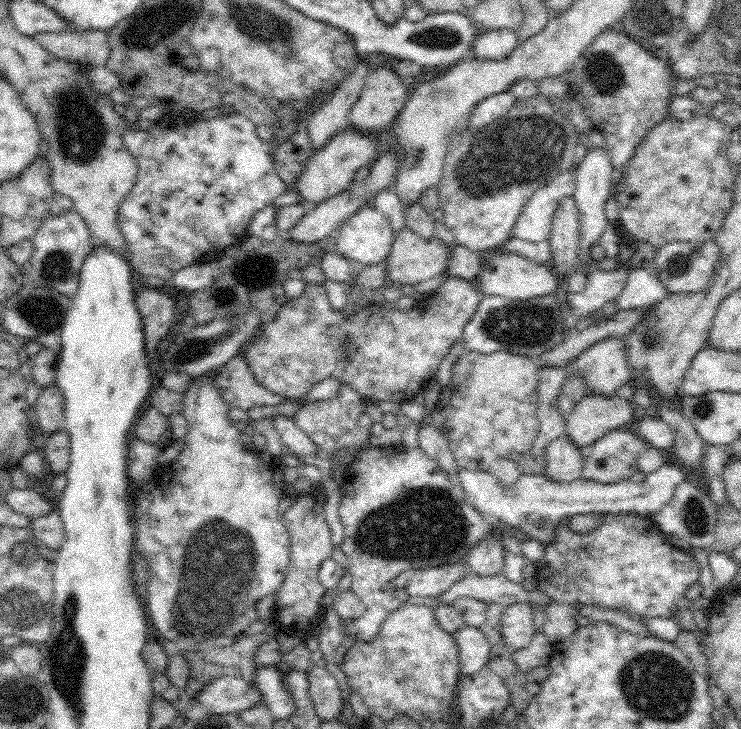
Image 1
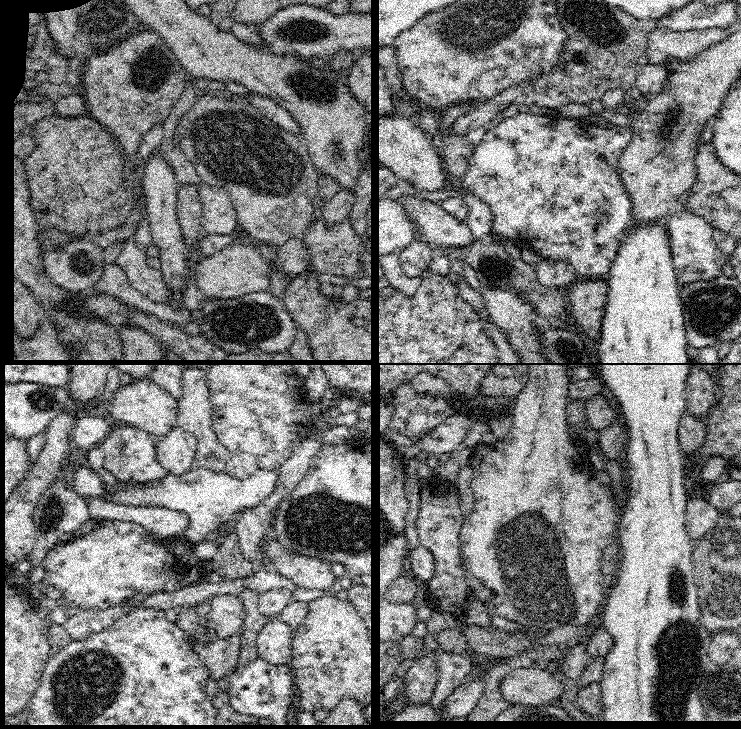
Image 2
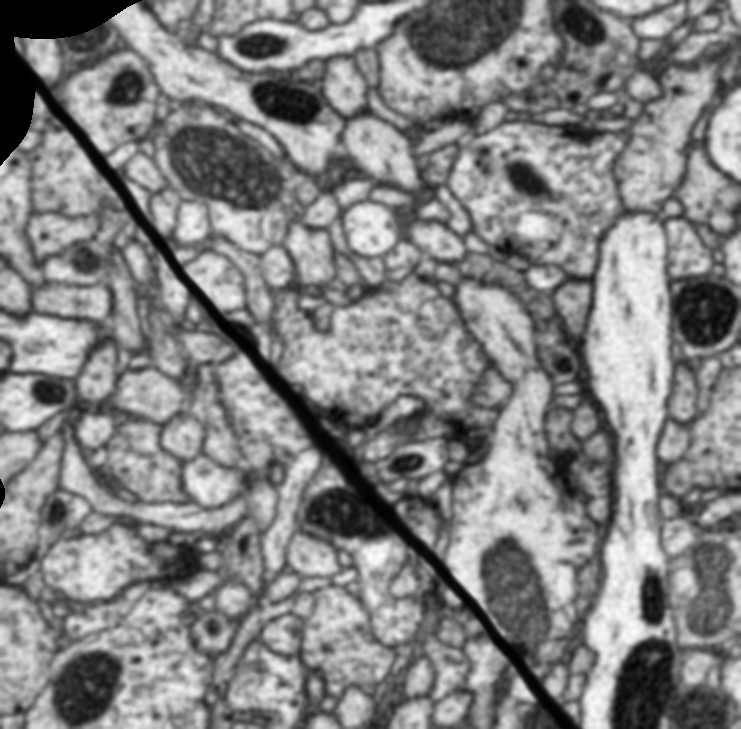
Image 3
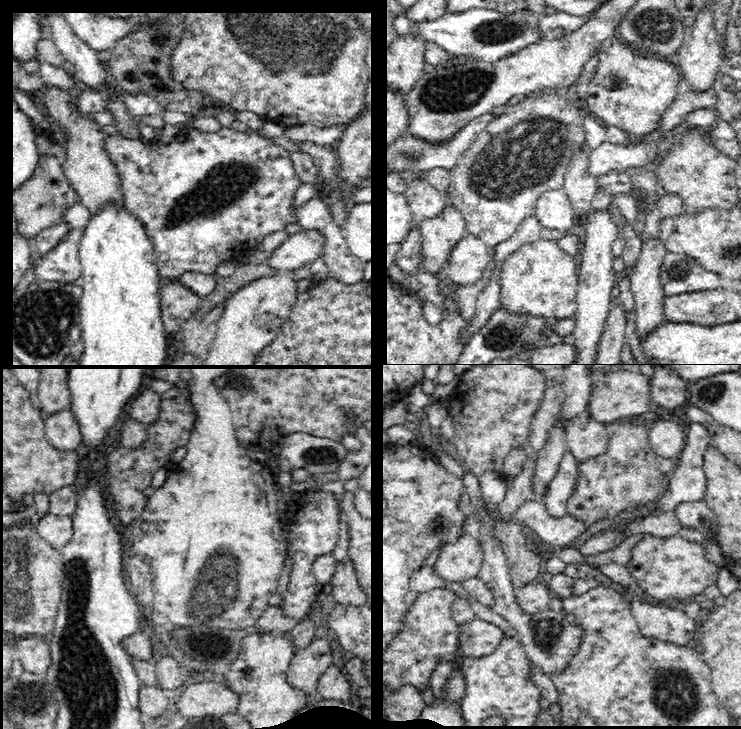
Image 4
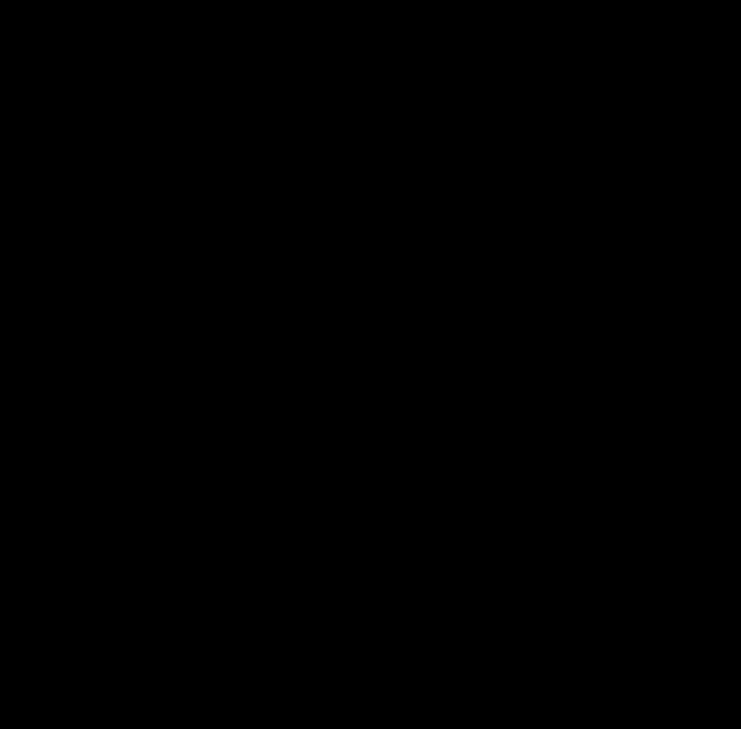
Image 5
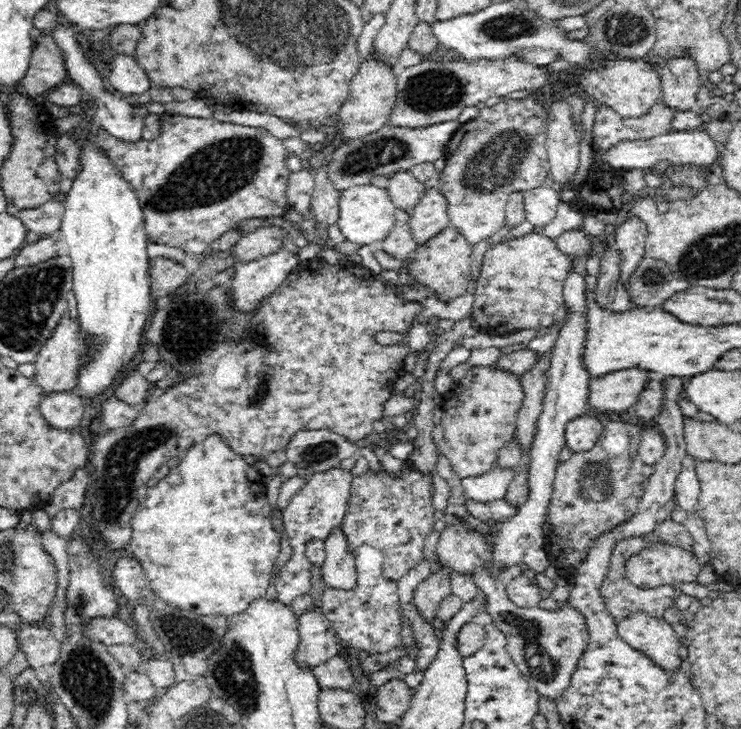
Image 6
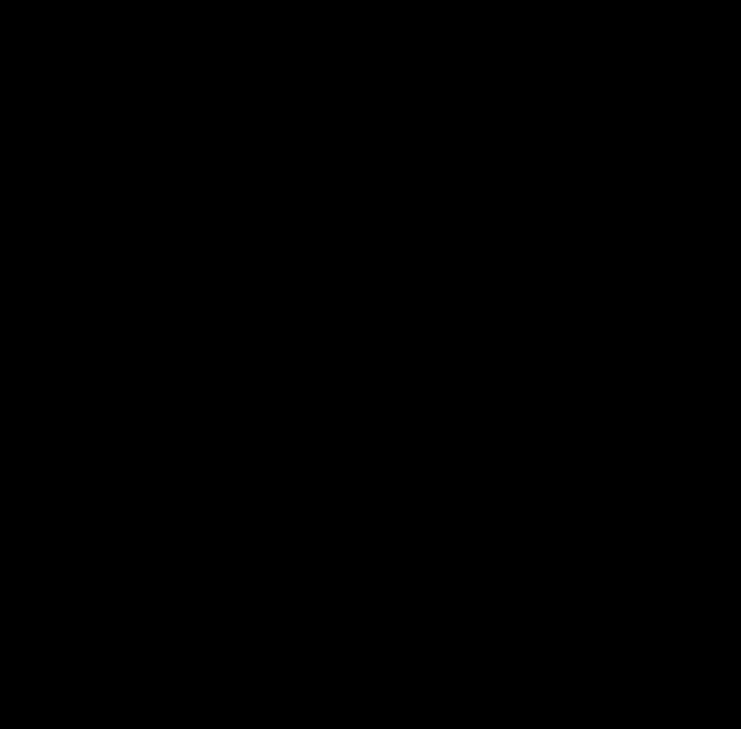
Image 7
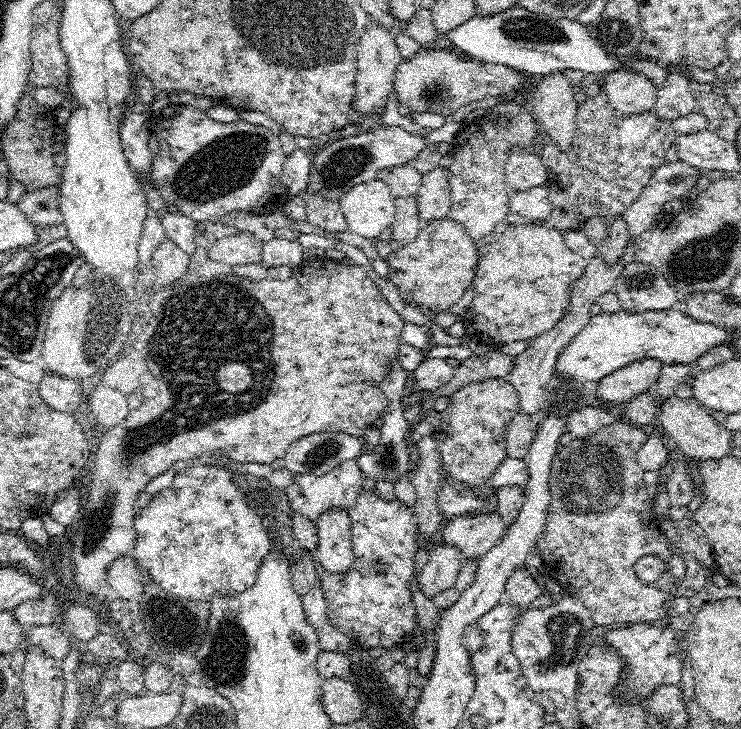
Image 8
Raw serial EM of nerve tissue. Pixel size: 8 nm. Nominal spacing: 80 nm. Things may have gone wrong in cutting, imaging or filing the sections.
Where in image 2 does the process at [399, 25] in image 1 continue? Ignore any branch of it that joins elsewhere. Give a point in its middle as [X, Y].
[309, 32]

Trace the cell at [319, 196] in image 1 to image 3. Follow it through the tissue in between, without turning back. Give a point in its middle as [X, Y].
[382, 154]

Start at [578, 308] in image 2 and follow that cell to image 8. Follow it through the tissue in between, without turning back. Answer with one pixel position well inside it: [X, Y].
[169, 261]

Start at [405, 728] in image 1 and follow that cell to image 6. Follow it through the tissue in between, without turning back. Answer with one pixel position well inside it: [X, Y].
[393, 701]

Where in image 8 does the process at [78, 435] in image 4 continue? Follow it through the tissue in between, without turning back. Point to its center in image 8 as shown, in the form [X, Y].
[66, 394]

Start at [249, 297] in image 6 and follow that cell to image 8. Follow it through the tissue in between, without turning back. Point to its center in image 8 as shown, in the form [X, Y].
[276, 252]

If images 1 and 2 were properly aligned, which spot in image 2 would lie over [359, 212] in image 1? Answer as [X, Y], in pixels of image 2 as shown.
[389, 210]

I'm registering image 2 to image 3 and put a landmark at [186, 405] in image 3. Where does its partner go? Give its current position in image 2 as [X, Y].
[176, 413]

